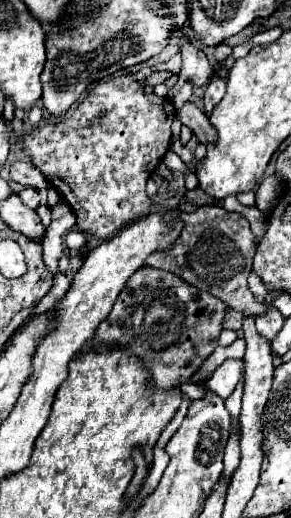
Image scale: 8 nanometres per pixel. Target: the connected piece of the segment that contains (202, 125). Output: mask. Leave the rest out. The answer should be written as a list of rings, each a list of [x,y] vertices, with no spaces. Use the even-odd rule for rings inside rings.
[[[186,101],[178,111],[176,111],[176,117],[182,121],[182,125],[190,127],[196,137],[200,139],[200,143],[210,143],[216,139],[216,131],[212,129],[208,117],[204,115],[202,109],[198,109],[192,101]]]

